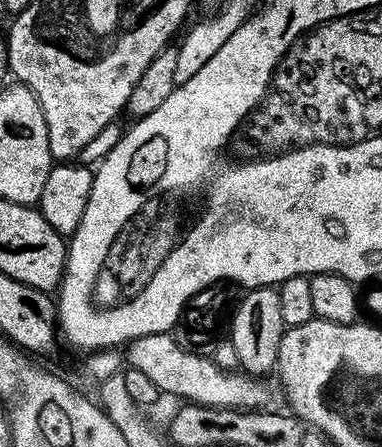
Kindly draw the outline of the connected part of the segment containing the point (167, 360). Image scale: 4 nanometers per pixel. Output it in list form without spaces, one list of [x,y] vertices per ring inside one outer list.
[[[170,332],[148,334],[136,338],[125,349],[126,364],[141,370],[151,382],[156,382],[159,393],[179,396],[179,401],[203,404],[213,408],[241,408],[258,410],[266,400],[266,388],[261,379],[241,371],[226,371],[214,364],[210,356],[197,356],[174,341]]]

